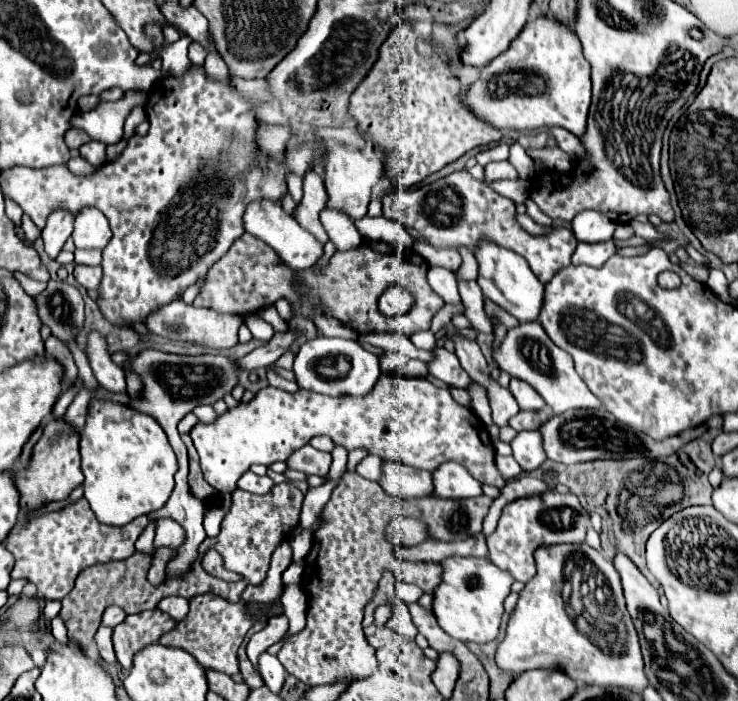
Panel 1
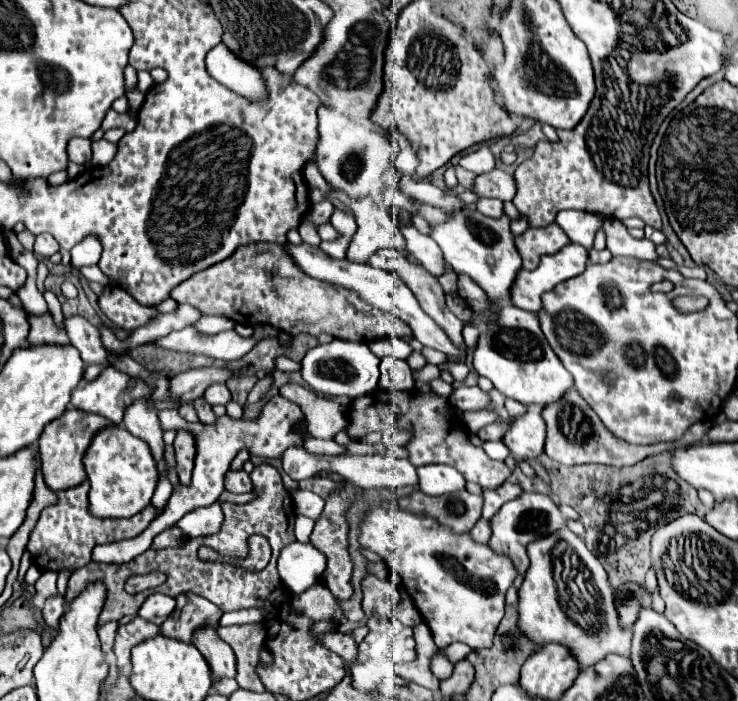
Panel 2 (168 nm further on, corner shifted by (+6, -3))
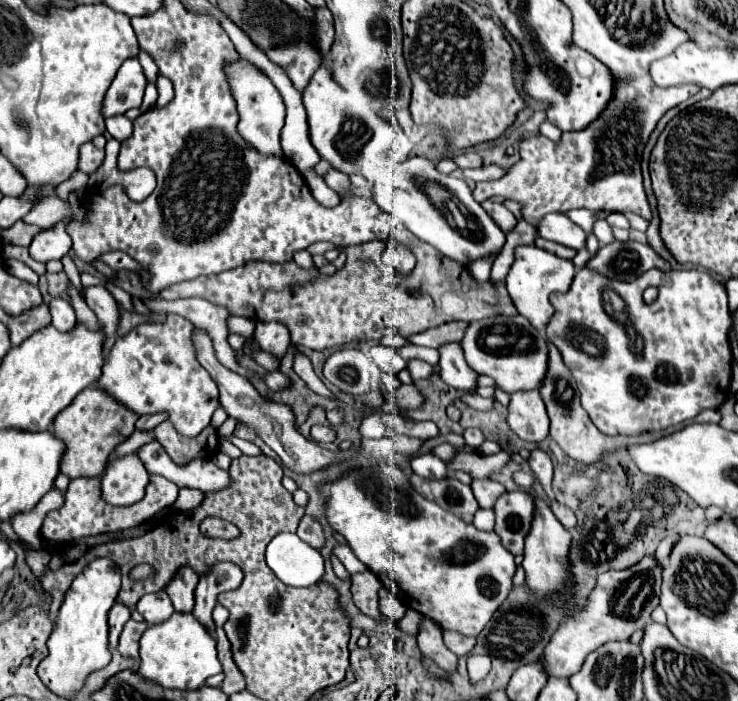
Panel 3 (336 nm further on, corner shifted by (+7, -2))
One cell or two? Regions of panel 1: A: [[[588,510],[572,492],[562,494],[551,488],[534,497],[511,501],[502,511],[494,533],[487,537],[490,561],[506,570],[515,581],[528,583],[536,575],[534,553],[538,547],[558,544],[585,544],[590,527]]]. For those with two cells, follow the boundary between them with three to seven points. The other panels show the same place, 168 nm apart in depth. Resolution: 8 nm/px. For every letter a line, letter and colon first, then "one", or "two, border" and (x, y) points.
A: one

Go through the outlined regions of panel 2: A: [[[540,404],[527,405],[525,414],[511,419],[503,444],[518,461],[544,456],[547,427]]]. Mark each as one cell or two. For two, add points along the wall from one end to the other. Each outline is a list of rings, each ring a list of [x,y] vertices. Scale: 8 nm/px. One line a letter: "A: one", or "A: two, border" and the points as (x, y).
A: one

